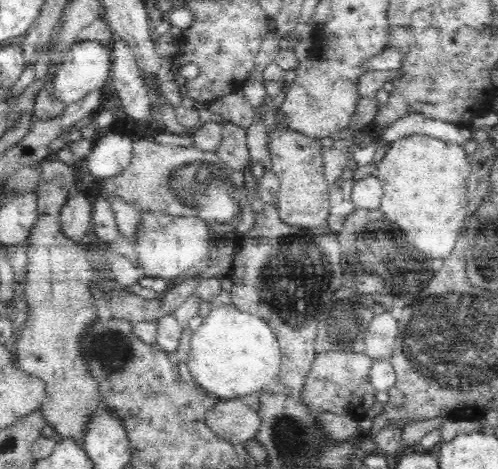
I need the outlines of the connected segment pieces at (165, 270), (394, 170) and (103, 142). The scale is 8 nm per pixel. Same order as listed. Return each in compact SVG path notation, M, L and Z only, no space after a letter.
M142 212L142 222L136 230L136 252L140 254L140 266L146 276L177 278L178 281L186 270L202 268L209 256L212 235L208 224L196 216L174 217L158 212Z
M405 136L388 146L385 156L377 164L377 172L374 173L380 180L383 191L379 209L386 219L402 226L406 234L410 234L410 242L430 258L444 258L452 252L460 236L460 228L464 226L464 220L467 220L467 179L471 173L471 164L464 150L464 146L432 136Z
M107 134L98 139L85 157L88 170L98 179L110 180L130 164L134 142L120 134Z

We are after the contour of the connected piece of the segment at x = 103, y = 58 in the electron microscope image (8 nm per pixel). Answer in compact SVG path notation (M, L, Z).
M90 37L79 40L65 54L63 62L51 83L52 94L56 99L70 106L72 103L82 100L90 92L100 90L100 88L105 91L110 83L111 64L111 44L102 44L96 40L90 40Z

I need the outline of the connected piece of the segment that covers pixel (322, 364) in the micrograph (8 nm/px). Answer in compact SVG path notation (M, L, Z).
M326 351L317 353L306 375L301 401L309 408L313 416L331 412L340 416L350 416L359 421L366 418L366 412L376 402L376 388L370 382L369 372L373 363L365 352Z

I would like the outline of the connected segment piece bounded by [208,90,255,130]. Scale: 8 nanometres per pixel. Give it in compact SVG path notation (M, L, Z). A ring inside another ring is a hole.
M242 91L220 97L215 101L209 101L209 110L224 117L226 124L240 126L247 130L251 122L254 122L254 110L248 97Z

